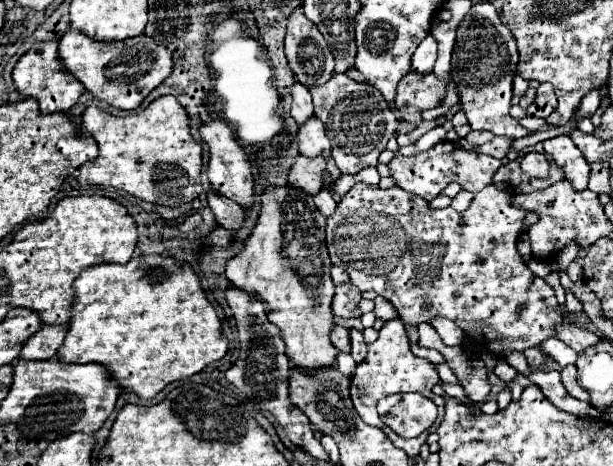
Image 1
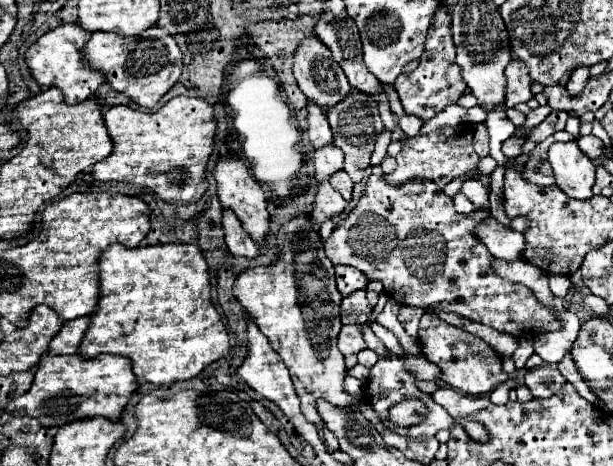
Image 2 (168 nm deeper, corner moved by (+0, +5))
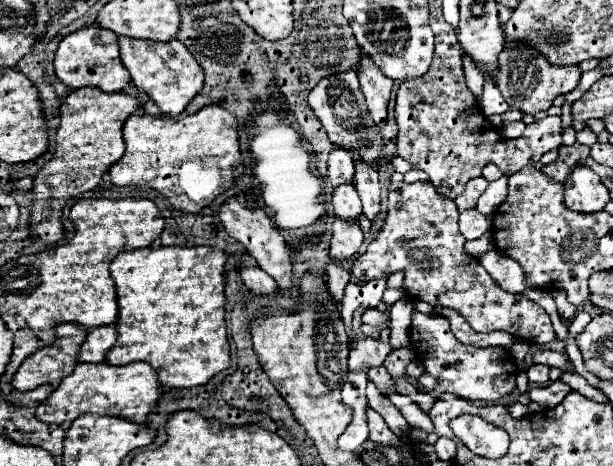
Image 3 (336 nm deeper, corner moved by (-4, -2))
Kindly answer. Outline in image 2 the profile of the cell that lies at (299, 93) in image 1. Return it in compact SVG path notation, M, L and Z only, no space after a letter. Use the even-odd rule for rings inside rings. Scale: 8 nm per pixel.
M308 100L306 110L308 110L308 118L306 118L308 120L308 136L310 136L312 146L320 148L324 144L332 144L332 132L330 132L326 114L320 110L320 106L316 102Z

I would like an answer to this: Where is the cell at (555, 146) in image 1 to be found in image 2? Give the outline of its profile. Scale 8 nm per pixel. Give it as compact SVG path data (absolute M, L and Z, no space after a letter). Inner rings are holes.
M574 140L554 142L548 150L548 162L556 174L556 186L562 192L578 200L592 196L596 166Z

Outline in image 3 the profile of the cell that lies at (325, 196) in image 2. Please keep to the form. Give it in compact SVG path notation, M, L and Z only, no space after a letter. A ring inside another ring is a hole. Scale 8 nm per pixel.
M334 219L334 233L330 241L330 257L336 261L350 261L358 255L362 245L362 229L360 225L352 225L346 221Z

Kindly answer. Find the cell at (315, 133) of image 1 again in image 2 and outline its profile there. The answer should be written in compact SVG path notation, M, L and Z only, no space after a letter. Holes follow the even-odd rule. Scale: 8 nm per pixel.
M328 144L328 146L322 146L320 150L314 150L312 162L314 162L314 168L316 168L316 180L320 180L320 178L328 180L332 172L344 168L342 160L344 160L342 150L334 144Z

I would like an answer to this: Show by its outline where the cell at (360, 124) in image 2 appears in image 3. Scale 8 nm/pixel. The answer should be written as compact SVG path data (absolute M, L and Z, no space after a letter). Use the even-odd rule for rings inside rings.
M356 161L356 189L364 205L364 215L370 223L380 213L380 183L378 183L378 169L364 161Z

